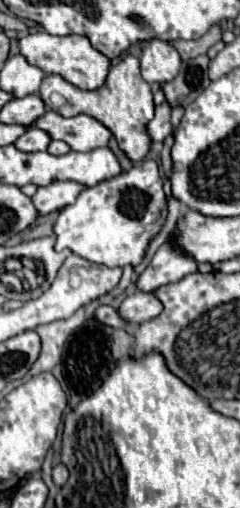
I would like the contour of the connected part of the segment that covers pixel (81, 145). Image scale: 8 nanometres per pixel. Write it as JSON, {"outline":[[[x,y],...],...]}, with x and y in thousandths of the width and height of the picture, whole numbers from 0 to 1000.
{"outline":[[[208,217],[175,232],[158,232],[133,248],[192,256],[225,276],[275,280],[317,299],[367,299],[392,291],[450,287],[450,276],[467,268],[433,244],[358,224],[267,232]]]}

